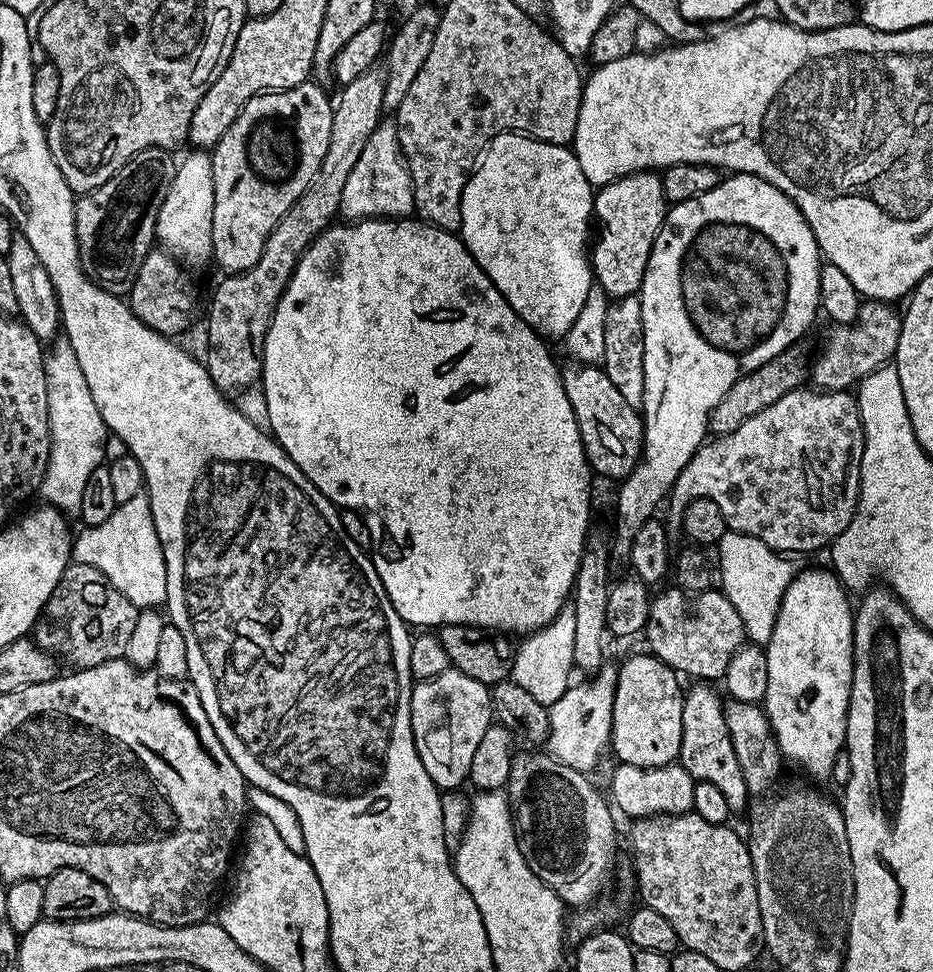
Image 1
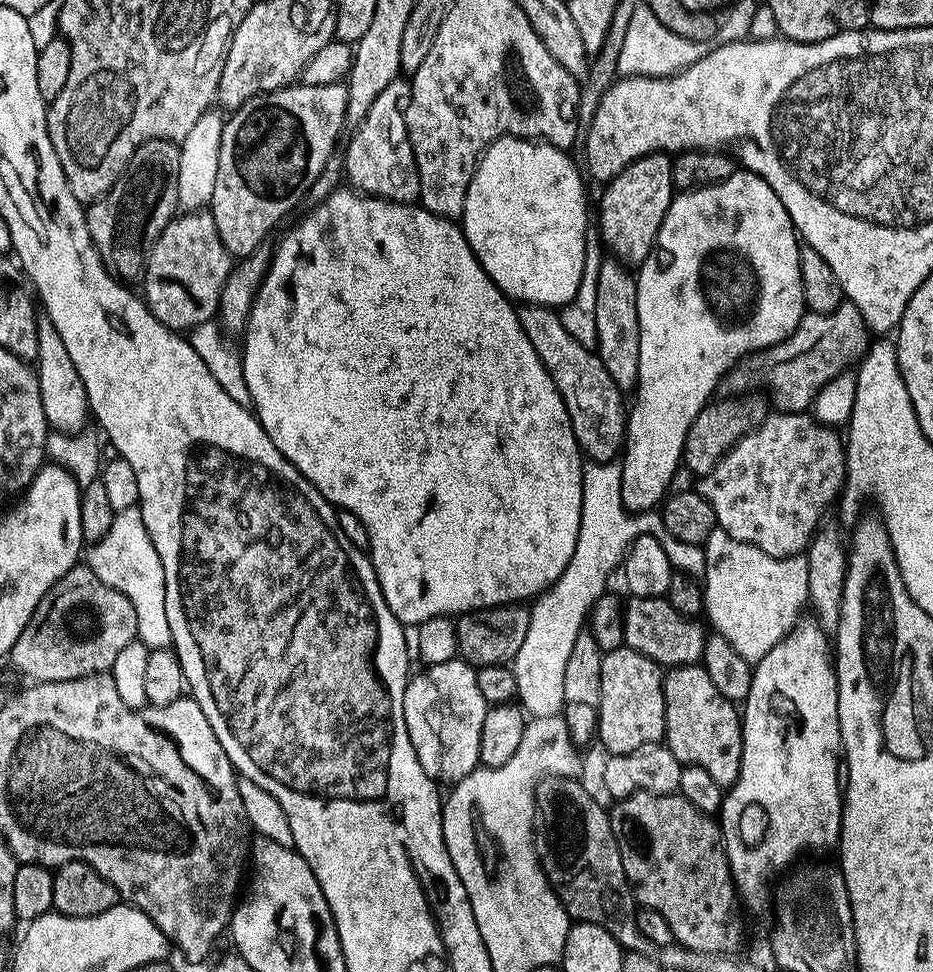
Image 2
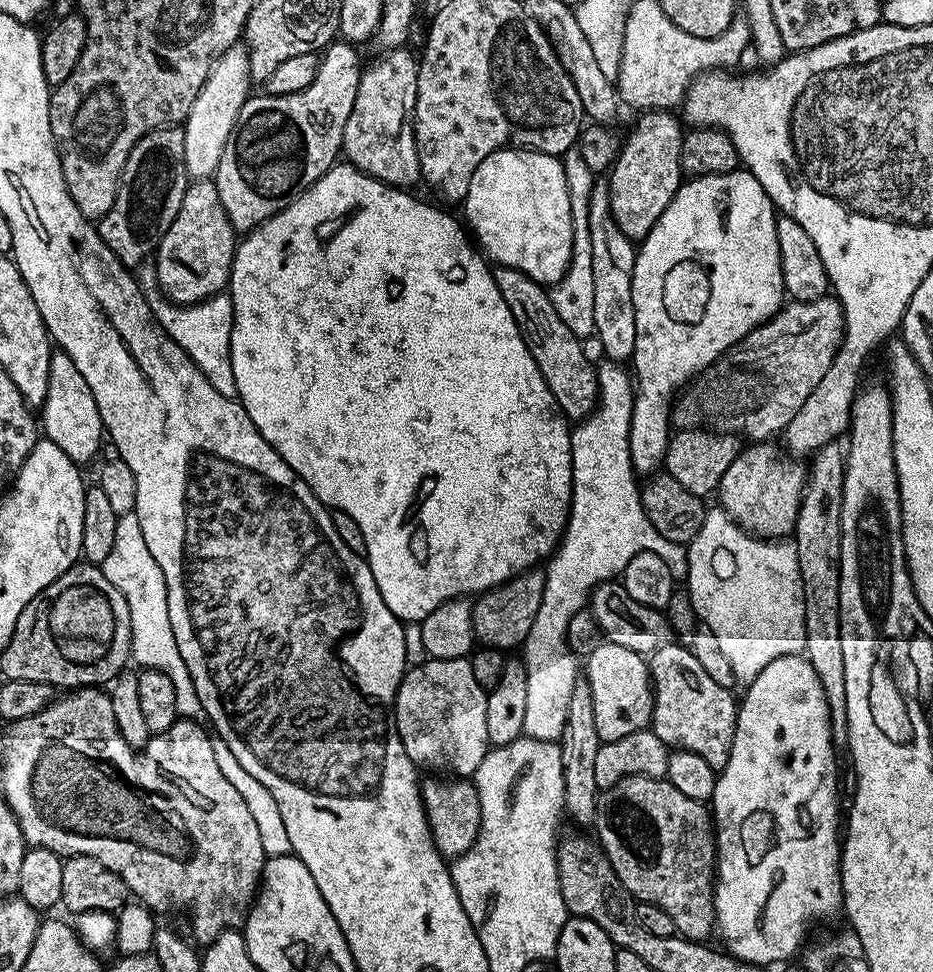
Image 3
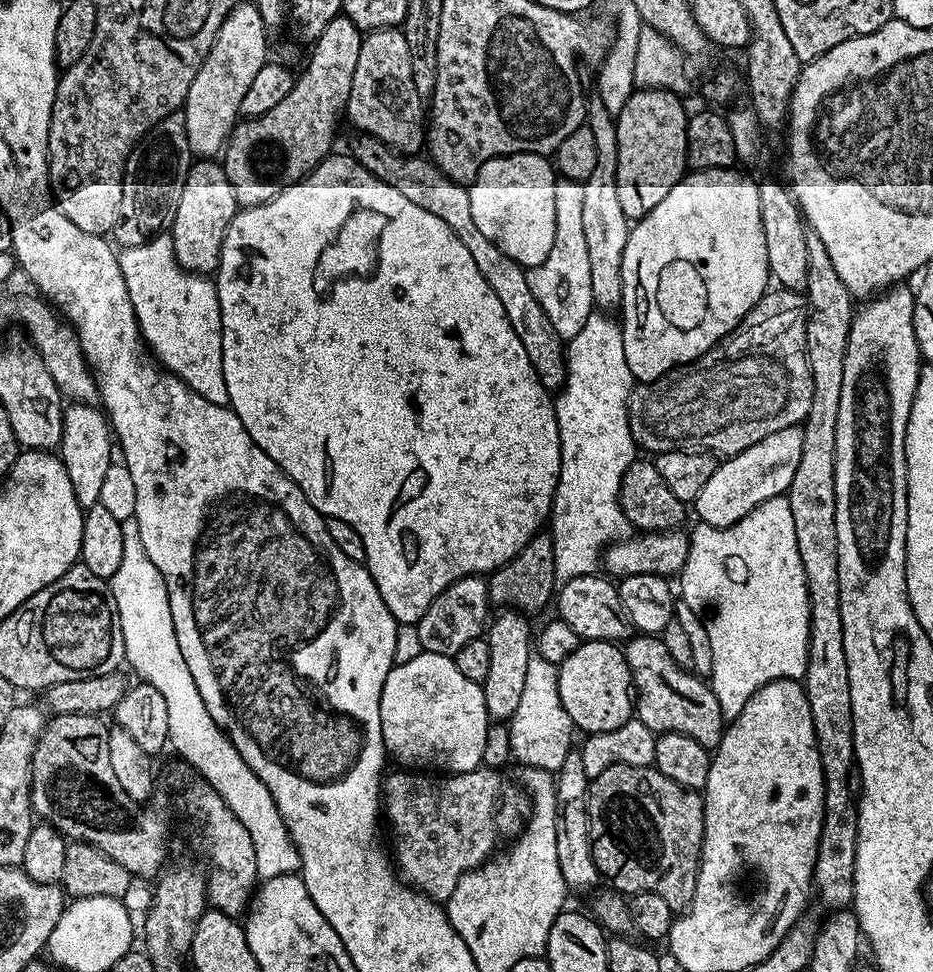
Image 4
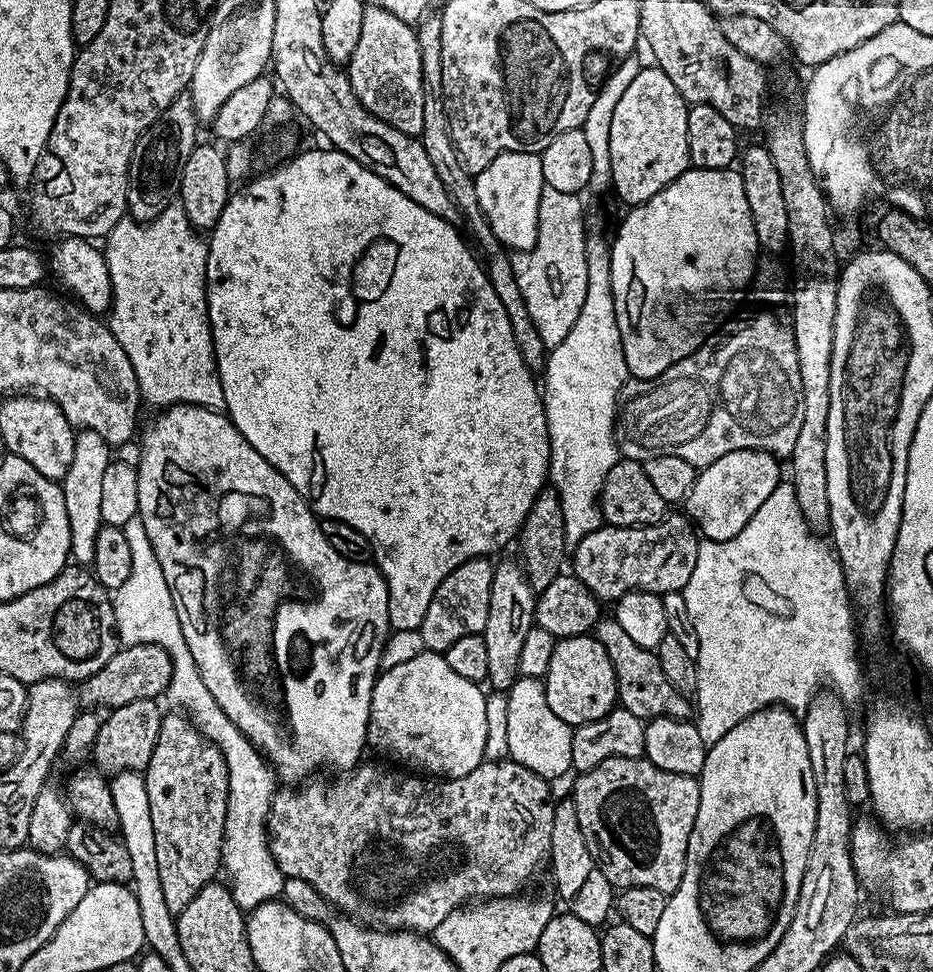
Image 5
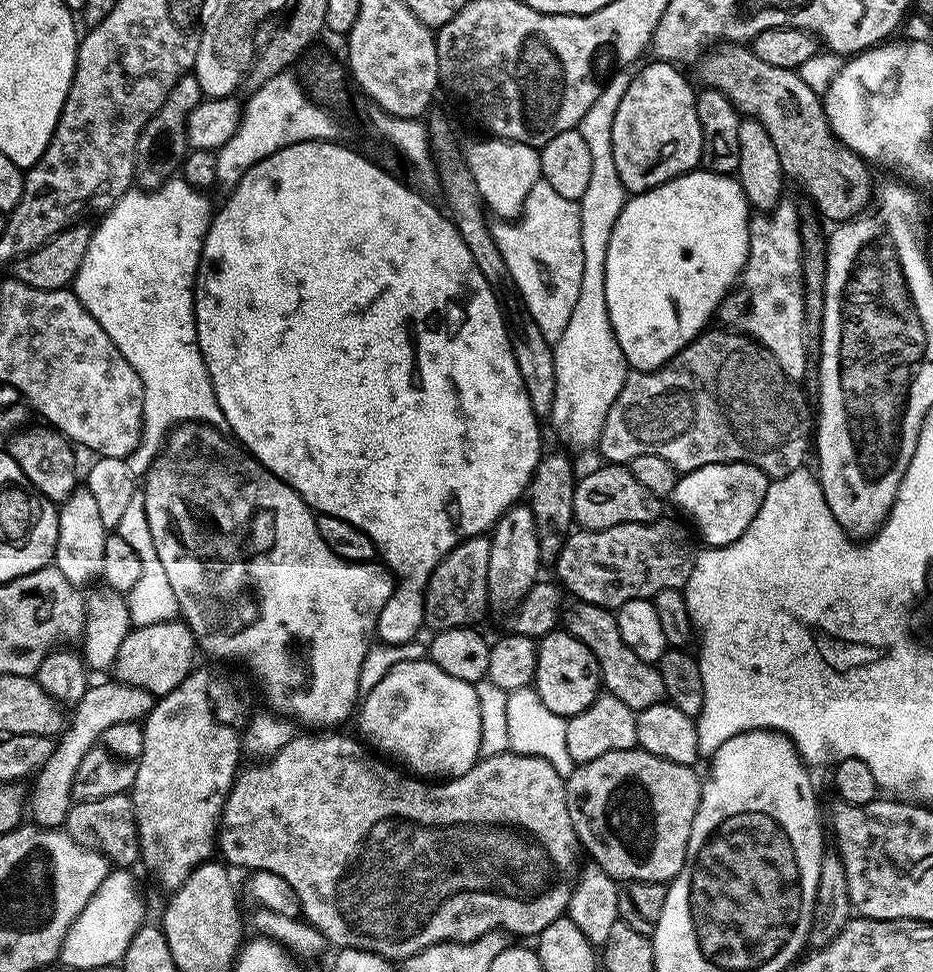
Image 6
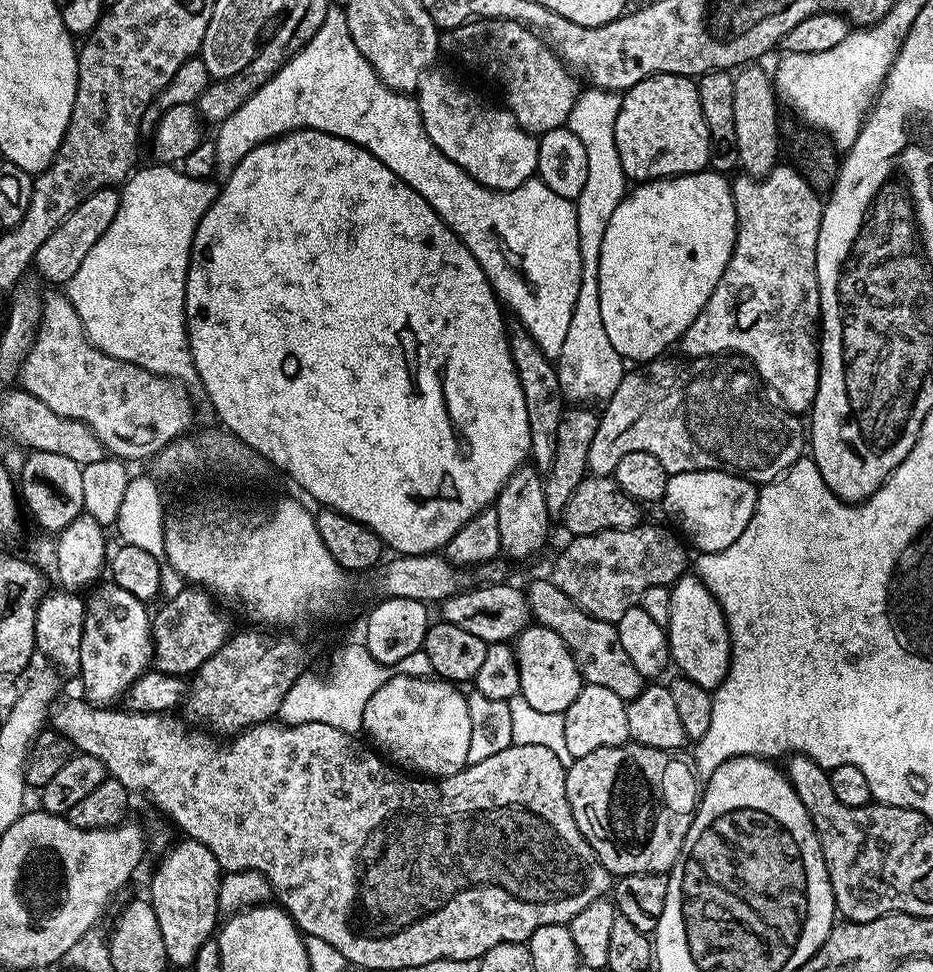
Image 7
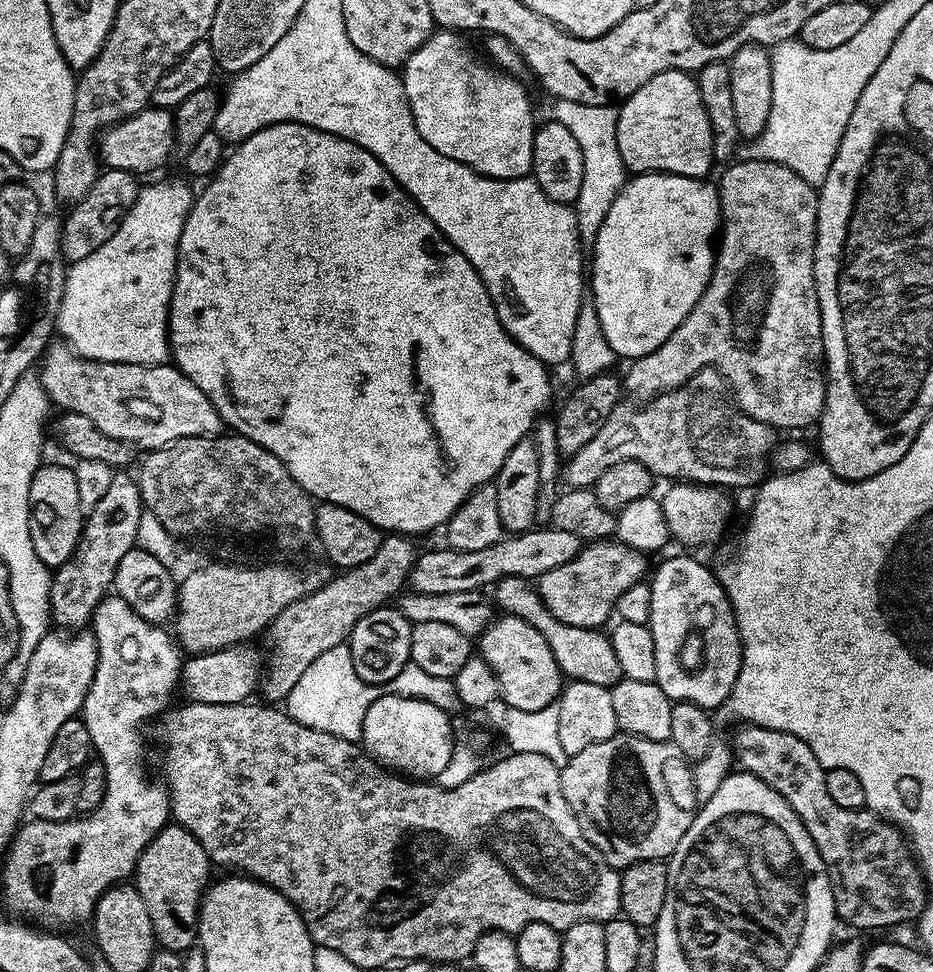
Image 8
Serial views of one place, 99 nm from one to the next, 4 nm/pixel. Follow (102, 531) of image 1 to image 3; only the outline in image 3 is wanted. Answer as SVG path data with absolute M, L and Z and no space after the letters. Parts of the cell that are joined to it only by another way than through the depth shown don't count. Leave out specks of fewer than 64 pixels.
M135 511L120 516L118 531L114 534L114 547L110 554L106 554L102 567L104 577L123 594L126 606L130 606L131 659L137 660L141 669L166 674L166 678L170 678L174 686L177 713L184 718L195 717L195 712L201 711L200 699L194 690L190 670L186 670L186 662L182 662L182 654L178 650L174 630L170 626L166 578L158 562L154 562L154 554L150 554L146 538L142 538L142 526L138 526Z

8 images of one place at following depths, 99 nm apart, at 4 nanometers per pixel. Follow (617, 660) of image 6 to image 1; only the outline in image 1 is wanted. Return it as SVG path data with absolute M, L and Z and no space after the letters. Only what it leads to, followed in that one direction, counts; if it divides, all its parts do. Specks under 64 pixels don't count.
M696 682L693 683L693 688L690 687L684 693L684 705L682 706L682 746L680 747L680 754L678 757L678 763L683 766L687 772L689 772L692 776L692 779L697 782L710 782L714 786L718 786L718 791L723 794L726 798L726 806L730 806L730 810L733 814L739 814L740 811L744 808L744 796L747 797L749 795L748 791L748 783L746 782L746 778L742 774L742 766L738 762L738 754L734 754L734 742L732 741L732 735L730 734L730 730L728 729L728 717L726 715L726 704L725 701L720 701L720 696L715 692L713 685L708 682Z

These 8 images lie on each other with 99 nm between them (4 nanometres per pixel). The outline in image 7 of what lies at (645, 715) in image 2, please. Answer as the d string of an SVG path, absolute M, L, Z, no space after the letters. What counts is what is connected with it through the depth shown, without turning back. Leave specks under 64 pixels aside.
M529 626L516 637L514 653L520 679L519 695L526 698L534 710L542 710L542 714L563 714L585 682L562 638L549 628Z

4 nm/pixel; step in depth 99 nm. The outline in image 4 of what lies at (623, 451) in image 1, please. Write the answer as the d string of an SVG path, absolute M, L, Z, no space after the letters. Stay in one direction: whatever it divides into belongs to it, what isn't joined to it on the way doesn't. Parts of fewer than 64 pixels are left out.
M360 134L355 138L356 145L350 152L362 167L370 170L370 174L374 174L382 182L394 186L394 190L410 198L410 202L430 210L434 218L442 218L442 222L446 222L446 226L450 226L450 230L458 234L458 239L466 245L466 250L473 256L478 270L482 270L482 278L486 278L486 282L490 282L490 290L498 294L506 310L506 318L510 318L510 326L514 326L514 334L518 334L518 342L522 342L522 350L526 350L526 358L530 358L532 368L540 377L541 384L548 390L559 389L566 375L566 360L562 355L560 335L554 330L554 326L550 326L546 310L538 306L538 298L534 298L530 290L526 269L518 262L514 262L514 258L502 254L502 250L498 250L498 246L494 246L494 242L490 242L490 238L486 238L486 234L478 230L474 214L470 210L468 188L442 174L442 170L438 170L431 159L423 155L393 152L390 146L386 146L373 136Z

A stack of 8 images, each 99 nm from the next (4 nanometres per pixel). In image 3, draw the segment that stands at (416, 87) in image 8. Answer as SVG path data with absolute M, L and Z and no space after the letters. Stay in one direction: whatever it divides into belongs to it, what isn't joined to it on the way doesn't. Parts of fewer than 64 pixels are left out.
M523 146L491 152L474 170L462 208L475 243L493 265L522 270L545 286L566 274L574 246L574 218L561 157Z

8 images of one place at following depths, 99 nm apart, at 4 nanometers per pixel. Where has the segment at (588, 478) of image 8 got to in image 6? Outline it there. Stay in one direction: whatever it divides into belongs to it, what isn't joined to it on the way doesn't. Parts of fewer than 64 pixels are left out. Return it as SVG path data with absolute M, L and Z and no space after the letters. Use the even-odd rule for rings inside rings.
M705 330L696 337L695 340L686 345L686 347L676 355L675 358L668 361L667 364L656 369L654 372L637 372L629 371L628 377L624 379L622 390L618 394L618 398L614 398L614 406L610 406L610 410L606 414L606 422L602 426L602 434L598 445L598 452L604 455L603 459L610 464L622 464L627 466L631 460L638 458L642 454L654 454L658 458L666 458L666 462L670 462L670 466L676 468L677 473L693 472L702 466L710 466L711 464L733 464L734 462L742 462L743 464L753 464L758 466L758 470L762 470L770 478L785 476L794 470L805 467L806 460L804 455L810 452L810 433L813 431L814 424L808 420L808 404L804 401L804 396L799 392L797 385L793 381L785 377L784 371L778 366L778 362L769 354L757 340L750 336L743 335L739 332L731 330L719 330L720 332L712 332L713 330ZM648 408L656 408L656 412L660 416L665 416L668 420L680 420L677 428L672 428L669 432L648 432L648 428L644 423L648 420Z

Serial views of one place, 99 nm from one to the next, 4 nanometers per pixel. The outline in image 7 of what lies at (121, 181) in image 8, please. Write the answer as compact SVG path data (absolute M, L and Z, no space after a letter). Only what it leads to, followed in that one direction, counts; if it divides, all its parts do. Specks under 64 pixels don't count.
M103 188L81 202L64 219L60 227L53 230L50 238L46 238L46 242L42 242L42 246L38 246L34 268L37 268L35 271L38 273L39 279L66 286L70 282L70 278L74 278L78 266L82 266L86 254L90 254L94 242L98 242L98 238L102 238L102 234L106 234L110 222L114 222L114 214L118 214L119 205L120 192L116 188Z

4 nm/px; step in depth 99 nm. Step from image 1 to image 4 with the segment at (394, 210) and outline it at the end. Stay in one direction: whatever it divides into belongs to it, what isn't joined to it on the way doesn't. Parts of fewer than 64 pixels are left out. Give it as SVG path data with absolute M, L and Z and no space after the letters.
M380 28L369 32L361 39L358 50L358 66L354 66L354 82L350 86L350 98L346 120L353 124L357 133L373 136L390 146L393 152L416 154L426 144L426 108L418 90L414 90L414 77L410 75L410 49L406 46L403 31L396 28Z

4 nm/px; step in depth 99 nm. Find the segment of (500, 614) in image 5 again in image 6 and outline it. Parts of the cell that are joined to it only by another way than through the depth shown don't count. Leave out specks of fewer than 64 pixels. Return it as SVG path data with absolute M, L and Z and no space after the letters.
M517 502L507 508L502 518L490 532L490 566L486 566L488 583L488 602L493 609L511 614L516 607L530 594L530 590L541 579L540 547L538 538L540 529L534 522L534 514L527 503Z

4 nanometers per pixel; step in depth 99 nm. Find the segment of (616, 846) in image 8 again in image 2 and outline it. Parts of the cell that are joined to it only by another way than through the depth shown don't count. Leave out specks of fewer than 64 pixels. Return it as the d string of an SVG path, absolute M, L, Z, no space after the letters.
M635 792L625 800L611 805L610 815L614 838L622 854L622 866L626 870L632 895L643 907L658 910L670 922L676 943L685 944L690 950L702 950L706 954L736 954L744 940L744 916L740 893L732 881L728 855L719 823L709 813L700 812L679 794L667 796L653 792Z

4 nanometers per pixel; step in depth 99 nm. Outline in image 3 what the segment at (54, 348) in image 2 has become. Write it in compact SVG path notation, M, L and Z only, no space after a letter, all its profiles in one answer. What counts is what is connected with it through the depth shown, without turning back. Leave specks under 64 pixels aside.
M53 351L48 375L46 398L40 409L40 426L43 435L45 439L61 447L72 461L86 464L99 455L106 434L93 391L87 385L86 378L79 373L73 359L65 352Z

